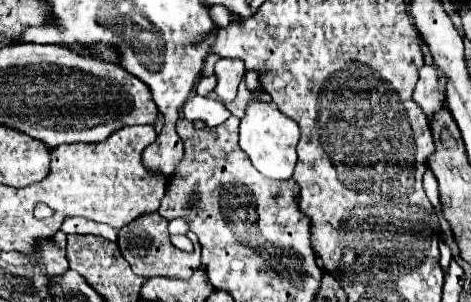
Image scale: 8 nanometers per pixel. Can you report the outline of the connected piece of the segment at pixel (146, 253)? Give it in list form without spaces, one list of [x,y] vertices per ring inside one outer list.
[[[157,212],[141,216],[127,224],[125,228],[119,230],[119,250],[123,258],[131,264],[131,270],[137,276],[143,278],[153,278],[153,276],[167,276],[167,278],[179,278],[179,280],[189,280],[191,274],[201,266],[201,246],[197,240],[193,240],[195,250],[193,252],[183,252],[177,250],[169,242],[169,230],[167,230],[167,220],[161,218]]]

